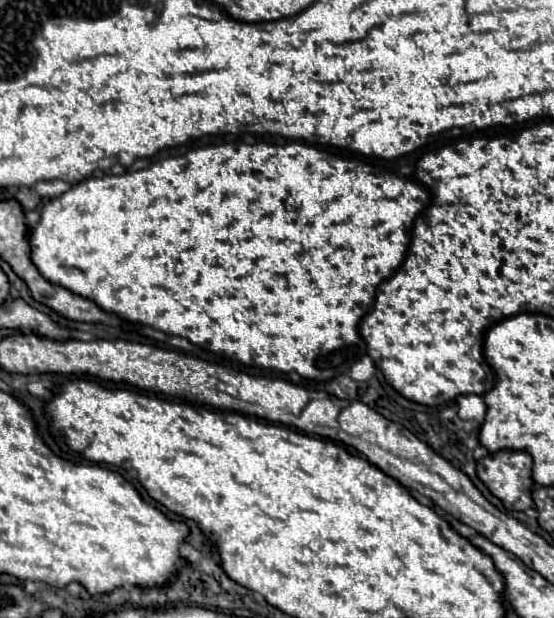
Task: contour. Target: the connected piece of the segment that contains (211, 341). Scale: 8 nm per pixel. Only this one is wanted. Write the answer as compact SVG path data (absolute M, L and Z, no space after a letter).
M209 133L205 137L193 137L183 145L169 145L169 153L161 159L151 159L151 163L145 161L143 165L145 167L125 171L123 175L83 179L67 193L49 199L49 203L43 205L41 221L33 229L29 241L31 259L47 281L63 285L71 293L87 297L101 309L113 311L127 321L185 337L203 349L235 357L247 365L277 369L283 373L295 371L303 379L335 379L345 375L345 371L367 355L367 345L359 335L359 321L375 303L377 285L401 267L411 243L411 221L429 207L429 191L421 183L356 159L330 154L315 145L275 143L275 135L271 133Z

